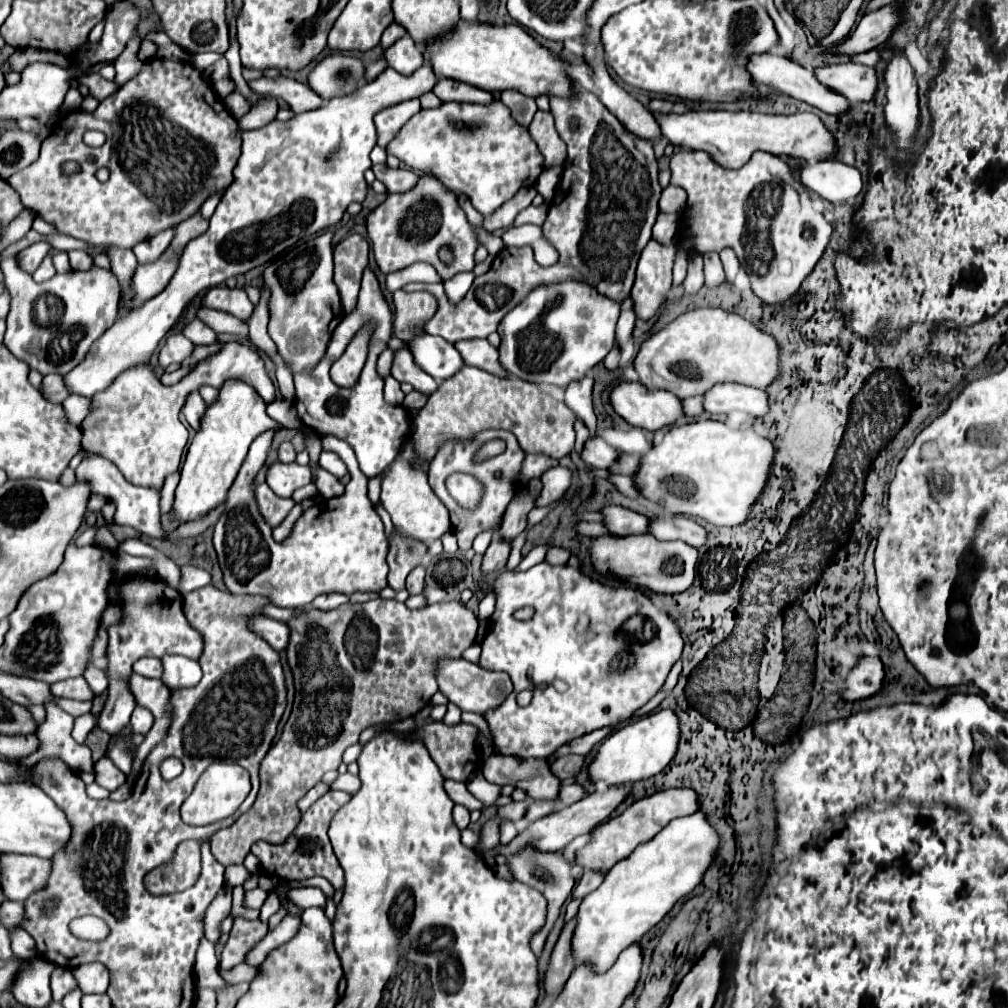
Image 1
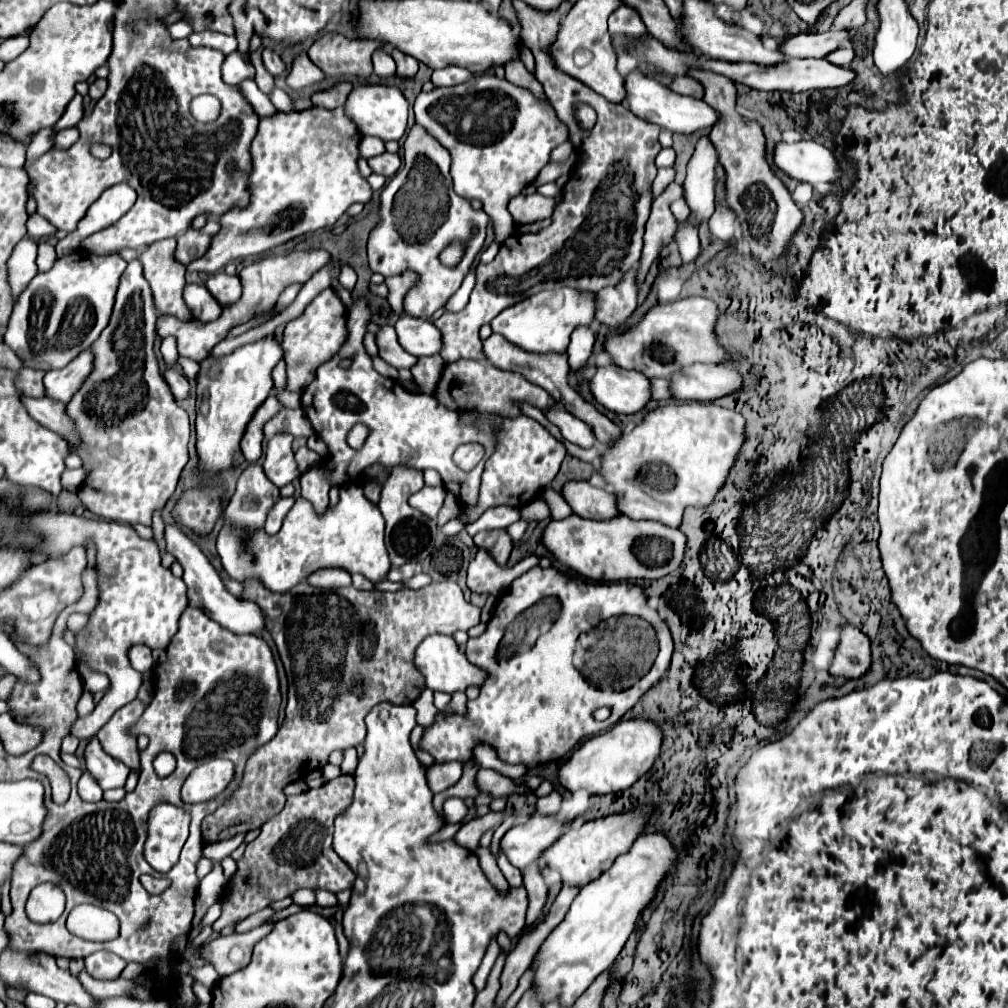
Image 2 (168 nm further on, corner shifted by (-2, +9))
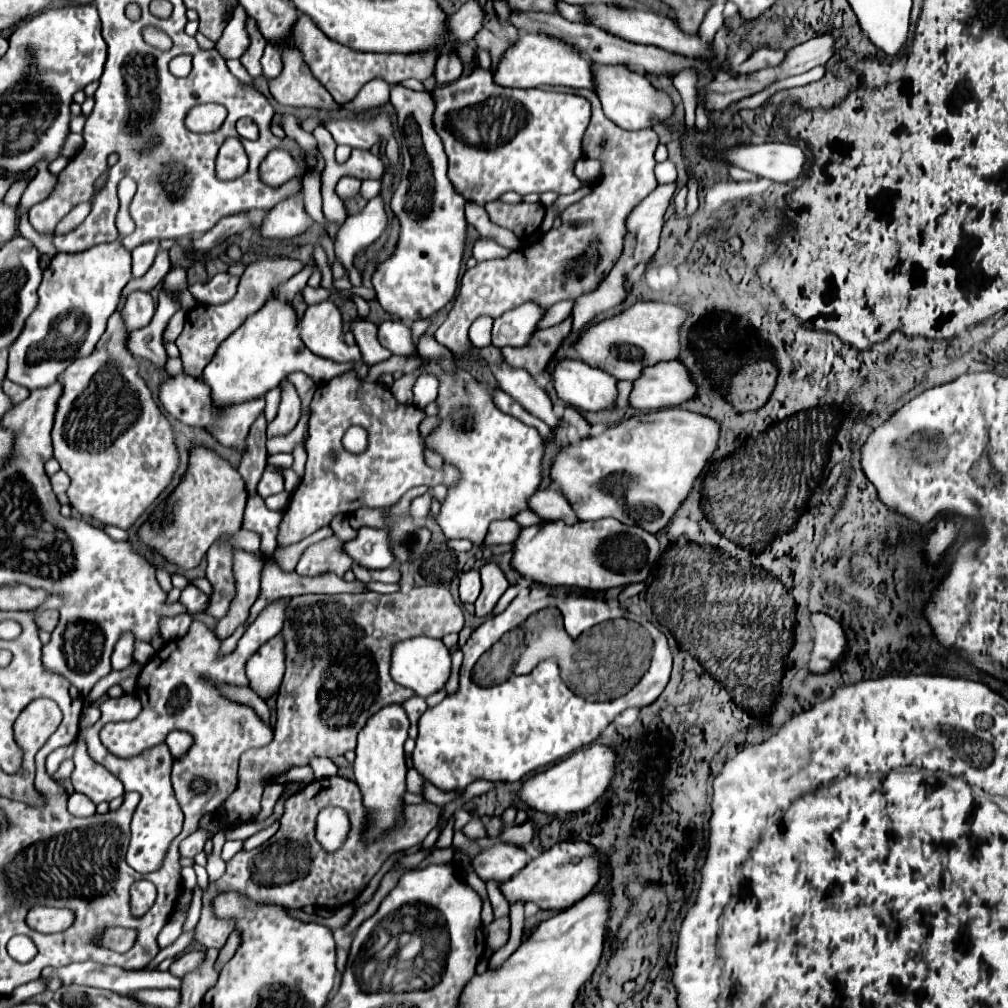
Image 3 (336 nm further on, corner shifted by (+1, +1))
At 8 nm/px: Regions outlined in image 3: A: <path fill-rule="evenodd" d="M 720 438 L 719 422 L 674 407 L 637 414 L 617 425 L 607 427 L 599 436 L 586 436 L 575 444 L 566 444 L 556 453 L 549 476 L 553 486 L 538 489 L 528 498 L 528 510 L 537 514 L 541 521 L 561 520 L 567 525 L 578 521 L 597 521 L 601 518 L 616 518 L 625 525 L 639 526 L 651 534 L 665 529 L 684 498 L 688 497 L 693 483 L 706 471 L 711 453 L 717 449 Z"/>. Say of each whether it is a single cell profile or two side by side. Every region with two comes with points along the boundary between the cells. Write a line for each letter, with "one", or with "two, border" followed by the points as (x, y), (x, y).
A: two, border (553, 485), (569, 503), (572, 512), (578, 520)

